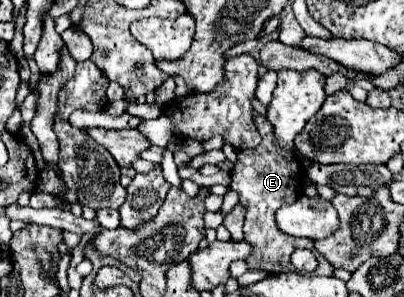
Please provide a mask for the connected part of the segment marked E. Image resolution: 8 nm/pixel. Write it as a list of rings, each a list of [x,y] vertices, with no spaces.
[[[253,113],[255,119],[255,127],[261,133],[261,143],[255,149],[243,149],[237,153],[237,163],[231,175],[231,189],[239,193],[239,201],[243,205],[247,205],[247,213],[245,213],[245,221],[243,225],[244,241],[251,245],[251,255],[247,257],[249,269],[253,271],[267,271],[267,273],[281,273],[287,271],[287,265],[291,265],[291,253],[295,249],[309,249],[309,251],[317,251],[313,247],[313,241],[307,239],[295,239],[295,237],[287,237],[283,233],[279,233],[279,229],[275,229],[275,211],[285,205],[285,203],[293,203],[303,187],[303,171],[301,165],[295,157],[295,153],[283,153],[283,149],[279,149],[273,143],[271,137],[271,123],[259,115]]]

